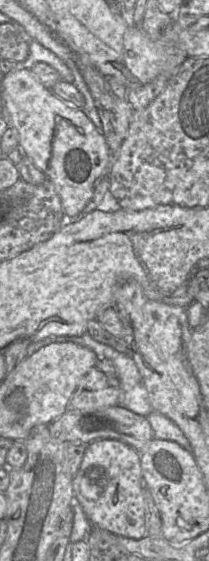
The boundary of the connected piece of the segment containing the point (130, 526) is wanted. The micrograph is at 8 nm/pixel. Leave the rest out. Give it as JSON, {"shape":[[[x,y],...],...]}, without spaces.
{"shape":[[[106,439],[88,444],[79,470],[73,477],[74,498],[91,524],[130,539],[141,539],[146,536],[147,506],[142,493],[143,485],[145,481],[142,477],[140,453],[118,440]]]}

